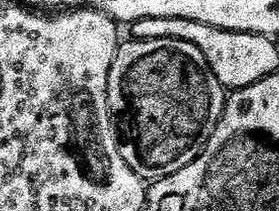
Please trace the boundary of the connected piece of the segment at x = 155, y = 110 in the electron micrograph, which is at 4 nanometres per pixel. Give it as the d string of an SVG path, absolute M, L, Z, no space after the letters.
M129 39L127 42L121 43L120 47L116 49L116 57L110 66L110 78L108 79L108 108L112 112L112 119L120 137L120 153L122 158L126 158L126 166L130 166L130 170L134 170L134 174L138 174L146 182L155 182L170 174L178 174L178 170L186 170L186 166L190 166L190 162L197 160L203 154L210 134L214 134L214 130L222 118L225 103L226 89L220 85L218 78L214 78L214 70L210 70L202 50L198 50L198 46L194 46L190 42Z

